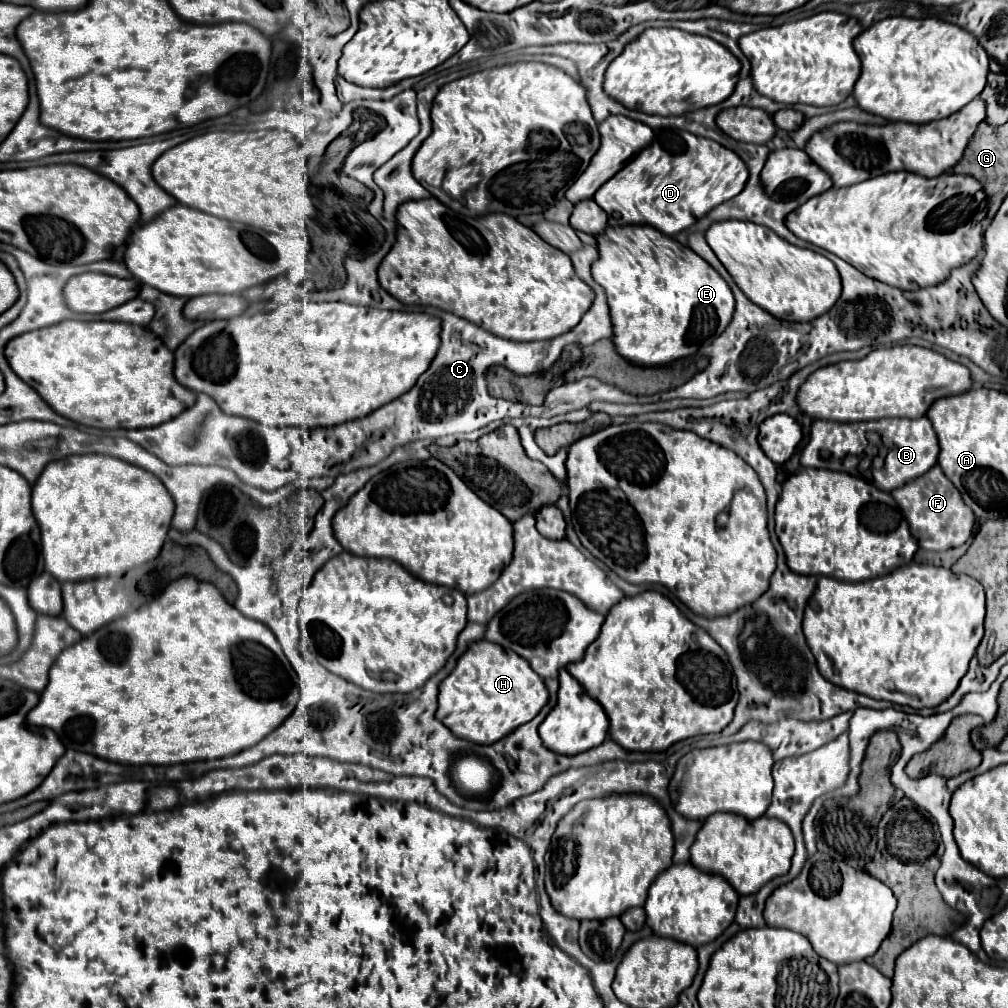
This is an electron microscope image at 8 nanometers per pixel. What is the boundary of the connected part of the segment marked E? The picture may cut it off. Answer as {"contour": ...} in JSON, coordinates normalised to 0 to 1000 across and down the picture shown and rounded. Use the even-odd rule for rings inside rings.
{"contour":[[[615,224],[615,226],[601,226],[597,232],[591,234],[591,240],[593,240],[593,250],[595,250],[595,256],[587,262],[587,276],[599,286],[601,290],[601,298],[603,298],[603,304],[605,304],[605,317],[607,317],[607,339],[609,339],[609,345],[611,349],[621,355],[623,359],[627,361],[633,361],[633,363],[659,363],[659,361],[665,361],[669,357],[675,357],[675,355],[681,355],[681,353],[688,353],[696,343],[702,343],[708,335],[712,335],[718,325],[722,323],[722,319],[726,317],[726,312],[728,312],[728,296],[726,296],[726,290],[722,286],[722,282],[718,280],[718,276],[700,260],[696,258],[692,252],[688,252],[683,244],[677,244],[675,240],[671,240],[669,236],[665,234],[659,234],[657,230],[649,228],[647,224]]]}

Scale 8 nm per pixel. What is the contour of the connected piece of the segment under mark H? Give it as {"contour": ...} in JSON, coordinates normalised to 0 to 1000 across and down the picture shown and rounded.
{"contour":[[[474,635],[464,641],[448,669],[438,677],[433,712],[454,732],[470,738],[490,738],[526,716],[542,696],[544,685],[520,653],[484,635]]]}

